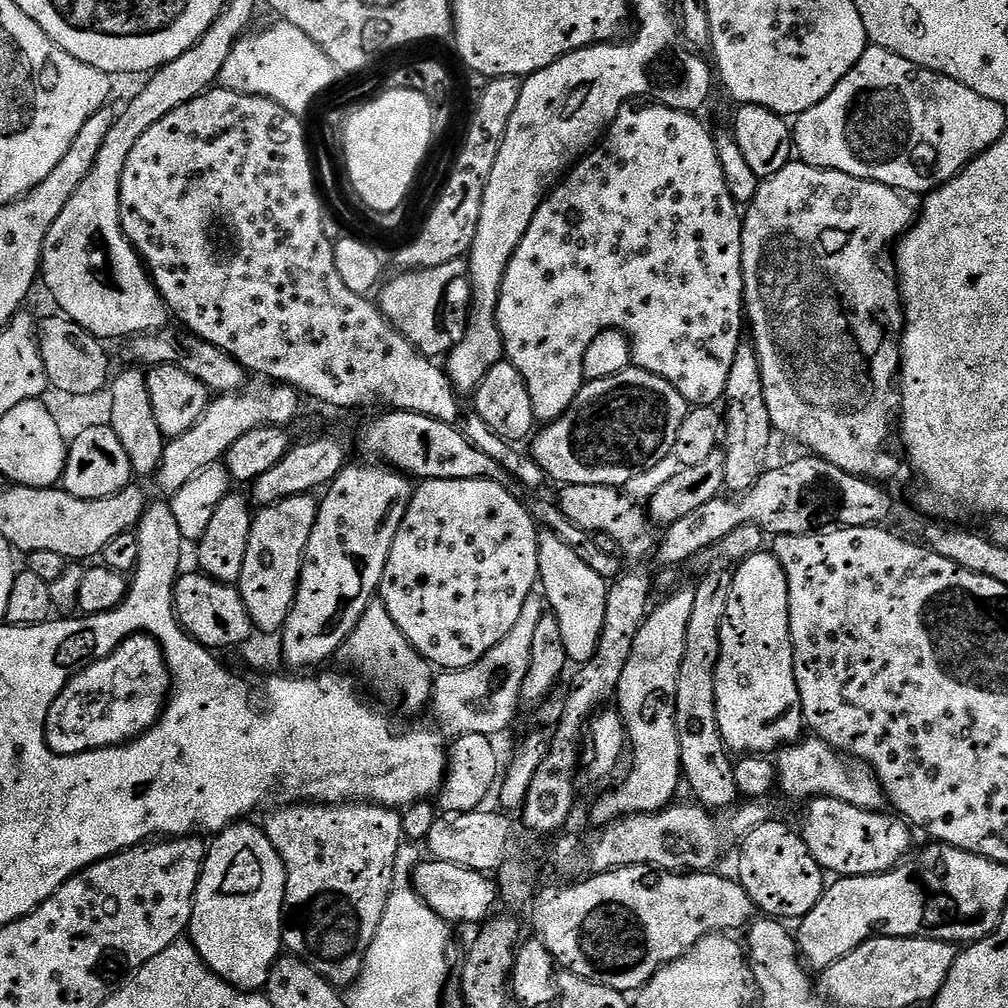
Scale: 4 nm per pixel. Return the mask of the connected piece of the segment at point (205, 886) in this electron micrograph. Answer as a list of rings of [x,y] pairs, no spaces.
[[[252,822],[231,824],[213,839],[216,841],[207,849],[186,936],[198,950],[202,962],[206,962],[208,969],[218,974],[218,978],[243,992],[255,992],[267,985],[270,970],[282,955],[286,870],[263,827],[259,823],[248,823]]]

